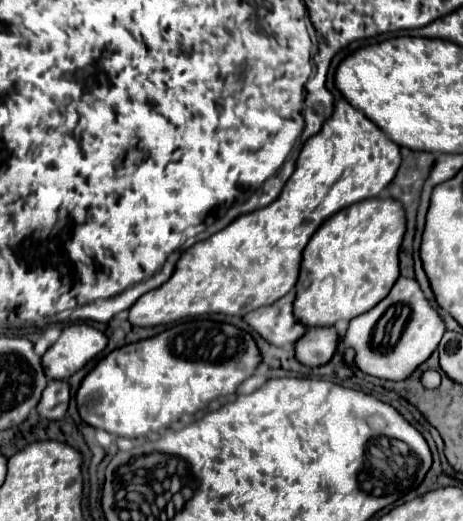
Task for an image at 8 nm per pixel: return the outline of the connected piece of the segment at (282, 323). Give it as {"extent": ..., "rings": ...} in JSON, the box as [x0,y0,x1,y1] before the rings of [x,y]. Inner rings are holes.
{"extent":[243,292,305,348],"rings":[[[289,292],[277,304],[257,308],[243,316],[245,324],[249,324],[263,340],[279,348],[291,348],[297,338],[305,334],[305,326],[297,324],[293,318],[293,300],[295,292]]]}

